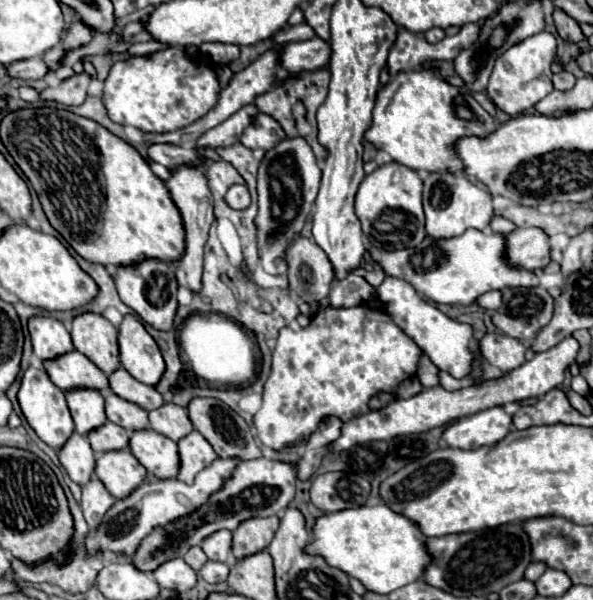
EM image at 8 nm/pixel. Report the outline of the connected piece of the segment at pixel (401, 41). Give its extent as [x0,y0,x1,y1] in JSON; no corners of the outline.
[385,22,481,76]

